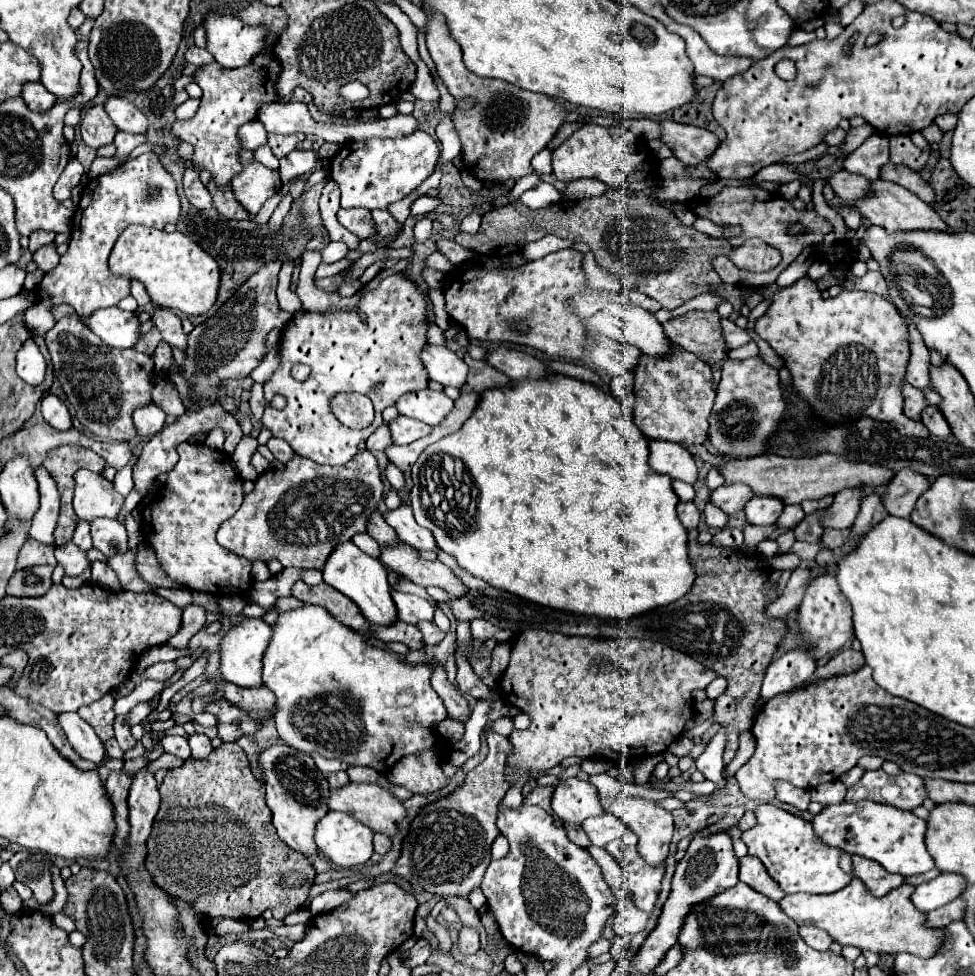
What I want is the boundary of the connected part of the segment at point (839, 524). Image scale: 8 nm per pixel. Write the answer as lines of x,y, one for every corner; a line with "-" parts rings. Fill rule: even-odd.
860,487
840,491
838,495
834,495
834,503
826,509
826,513
820,515
820,525
832,529
848,529
856,519
856,513
860,511
860,499
862,499

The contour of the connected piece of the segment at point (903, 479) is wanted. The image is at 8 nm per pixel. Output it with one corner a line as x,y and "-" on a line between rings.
902,469
890,481
888,489
882,493
882,503
888,509
888,515
910,517
918,497
930,487
930,481
910,469

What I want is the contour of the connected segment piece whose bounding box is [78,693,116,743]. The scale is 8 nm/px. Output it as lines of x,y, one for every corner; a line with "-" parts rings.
108,693
104,695
100,701
94,701
92,705
86,705
86,707
80,707
78,709
78,715
90,723
94,727
94,731
98,733
98,737
106,743
108,739
114,737
114,729
112,729
112,723
114,723
114,695

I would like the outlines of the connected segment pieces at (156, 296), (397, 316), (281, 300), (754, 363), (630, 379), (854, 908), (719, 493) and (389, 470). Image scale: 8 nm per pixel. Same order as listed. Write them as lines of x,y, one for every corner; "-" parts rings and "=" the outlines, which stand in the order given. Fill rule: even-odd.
130,225
110,253
110,269
114,273
128,273
130,279
140,279
154,305
178,309
192,317
204,315
216,303
220,289
220,267
216,259
178,231
166,233
=
390,273
380,281
376,289
368,289
366,285
360,289
360,301
356,311
304,311
300,315
294,315
286,327
280,333
280,365
272,373
272,377
264,383
264,399
266,409
262,423
266,429
272,431
274,437
280,437
290,443
296,455
312,459
314,463
326,463
326,465
344,465
350,461
352,455
356,455
358,445
366,441
384,421
382,411
390,405
396,405
396,401
410,391
420,391
428,387
428,373
420,361
420,351
426,347
426,331
428,331
428,303
426,303
426,291
420,289
414,281
410,281
404,273
-
304,363
310,365
308,379
296,381
290,375
292,365
-
342,391
354,391
368,395
374,403
376,417
368,429
354,431
348,427
340,427
336,423
336,417
330,409
330,401
336,393
-
274,395
286,397
284,409
274,409
270,405
=
284,261
280,275
278,275
278,287
276,287
276,297
278,297
278,305
280,309
288,311
288,313
296,313
298,309
302,309
300,299
294,295
294,291
290,291
290,277
292,277
294,265
292,261
=
748,357
748,359
726,359
722,363
722,381
718,387
718,395
710,413
710,429
708,435
712,439
712,445
724,453
724,455
736,455
740,459
752,457
752,455
762,455
766,453
768,439
776,433
778,423
782,421
782,415
786,411
786,403
782,399
782,391
778,385
778,369
770,367
764,363
760,357
=
626,373
626,375
620,375
620,377
614,377
612,379
612,393
616,397
620,397
622,401
628,403
628,407
632,407
634,403
634,375
=
852,879
848,887
840,893
830,893
828,897
816,895
786,895
780,901
780,907
788,917
792,917
798,925
816,925
830,933
834,941
840,945
854,945
858,949
868,949
880,955
896,955
896,953
912,953
916,957
928,959
940,953
940,945
944,937
940,937
940,929
926,927
926,913
918,911
910,901
914,893
912,885
900,885
888,897
872,897
868,889
864,889
862,881
=
724,483
712,493
710,501
728,515
734,515
752,499
752,495
754,495
752,489
744,483
=
392,463
386,467
386,479
390,481
390,485
392,485
396,491
400,491
400,489
406,487
406,481
404,481
402,471
396,469
396,465
392,465

